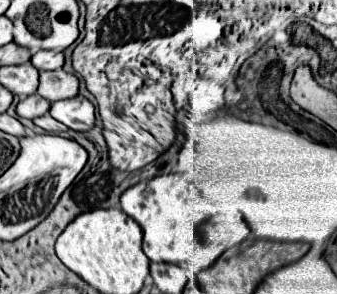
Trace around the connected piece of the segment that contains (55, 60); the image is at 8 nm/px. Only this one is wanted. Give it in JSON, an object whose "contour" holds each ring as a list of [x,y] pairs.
{"contour":[[[39,51],[31,57],[31,63],[39,69],[39,71],[55,71],[61,69],[65,63],[65,55],[59,51]]]}

